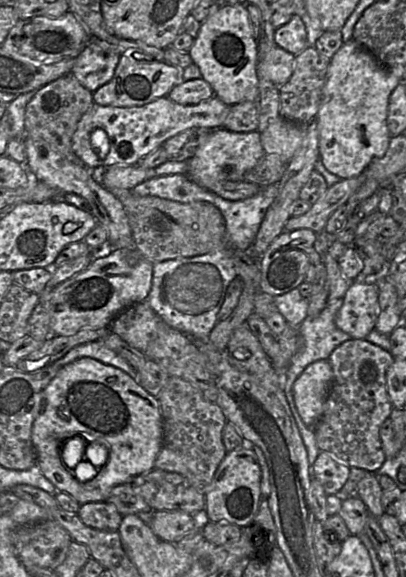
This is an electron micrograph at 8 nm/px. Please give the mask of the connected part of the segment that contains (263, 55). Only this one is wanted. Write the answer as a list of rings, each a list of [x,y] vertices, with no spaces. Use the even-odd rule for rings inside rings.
[[[258,39],[257,75],[281,86],[291,77],[295,67],[295,55],[277,44]]]

